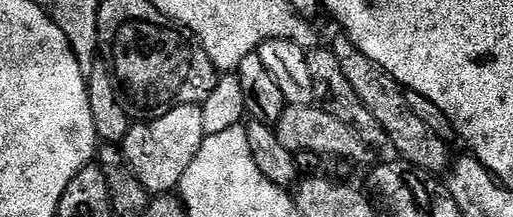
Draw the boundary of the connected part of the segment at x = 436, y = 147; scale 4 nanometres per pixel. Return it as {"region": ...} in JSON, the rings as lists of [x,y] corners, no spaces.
{"region":[[[338,35],[338,38],[332,42],[332,48],[340,63],[340,71],[344,71],[344,79],[352,83],[352,91],[356,91],[360,103],[369,111],[371,122],[375,126],[378,124],[386,132],[386,137],[394,144],[395,151],[408,164],[415,165],[426,173],[444,172],[445,174],[452,165],[451,146],[444,139],[440,139],[436,131],[430,130],[415,115],[412,107],[408,107],[406,90],[398,84],[398,81],[392,79],[392,75],[388,75],[384,67],[372,63],[372,59],[368,59],[368,55],[364,55],[364,51],[360,51],[360,47],[356,47],[356,43],[352,43],[349,37]]]}

